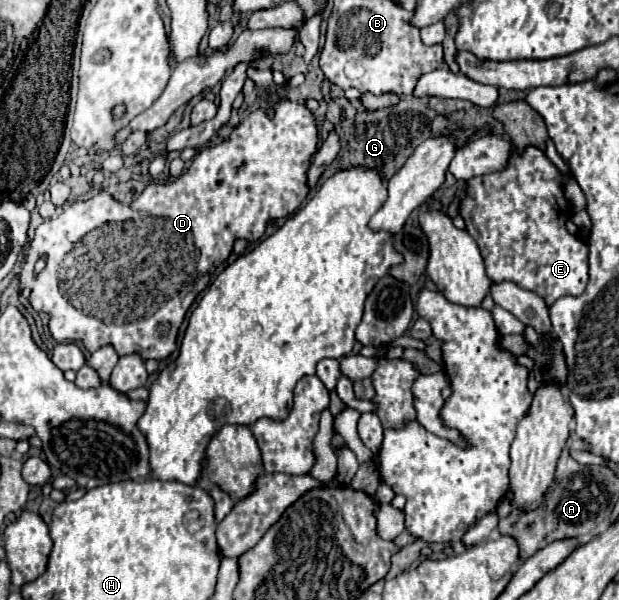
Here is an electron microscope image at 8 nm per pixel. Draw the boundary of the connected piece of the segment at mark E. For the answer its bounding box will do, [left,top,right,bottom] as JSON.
[467,146,589,306]

